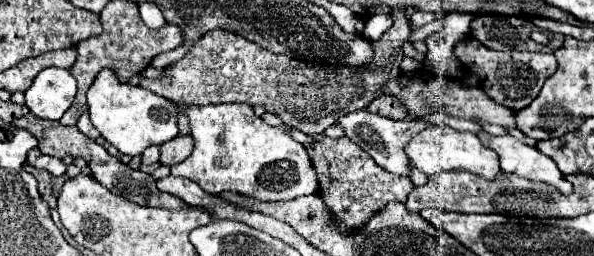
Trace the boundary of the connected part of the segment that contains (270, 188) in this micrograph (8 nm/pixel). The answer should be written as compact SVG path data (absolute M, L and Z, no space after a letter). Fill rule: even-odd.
M208 104L208 106L182 106L184 114L190 120L190 134L194 136L194 152L180 164L172 166L172 176L188 178L196 182L202 190L212 196L218 196L224 190L238 192L244 196L252 196L256 200L292 200L298 196L316 194L318 180L312 170L310 158L292 136L284 128L272 128L258 118L248 104Z

